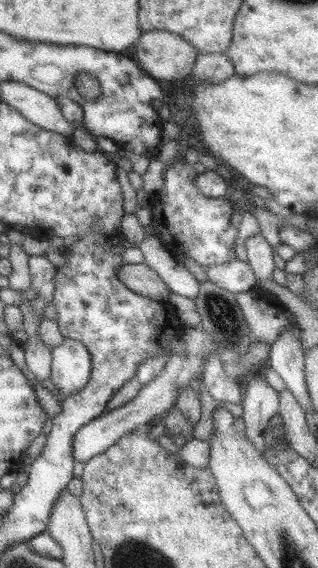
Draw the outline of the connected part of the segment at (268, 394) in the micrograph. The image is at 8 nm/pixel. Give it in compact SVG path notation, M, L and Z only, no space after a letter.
M262 374L247 379L246 384L246 397L241 402L244 410L241 417L246 427L244 434L258 451L265 452L269 447L264 440L264 433L269 427L268 421L279 413L279 394Z

